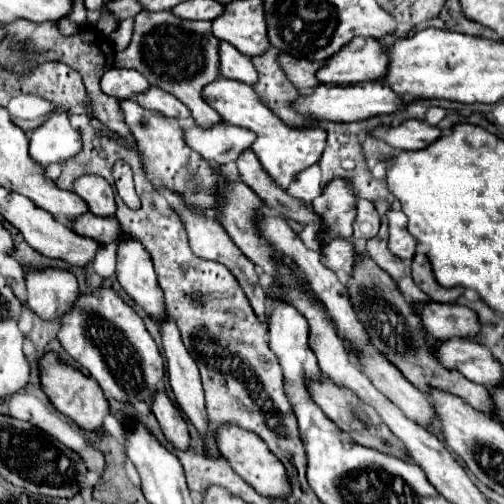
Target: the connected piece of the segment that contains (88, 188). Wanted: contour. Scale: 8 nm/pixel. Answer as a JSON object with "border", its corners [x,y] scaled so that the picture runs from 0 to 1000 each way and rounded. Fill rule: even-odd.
{"border":[[[163,349],[147,361],[147,381],[163,389],[187,429],[218,433],[230,425],[226,377],[202,349]]]}

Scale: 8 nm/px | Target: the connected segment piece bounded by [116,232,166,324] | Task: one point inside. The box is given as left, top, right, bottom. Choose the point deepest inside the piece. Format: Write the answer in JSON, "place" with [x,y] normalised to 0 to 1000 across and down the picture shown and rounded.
{"place":[266,538]}

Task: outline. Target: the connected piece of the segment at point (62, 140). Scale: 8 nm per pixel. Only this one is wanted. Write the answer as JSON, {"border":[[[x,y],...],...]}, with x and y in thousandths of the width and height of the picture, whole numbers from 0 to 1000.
{"border":[[[103,218],[99,234],[75,250],[60,274],[60,310],[79,329],[119,325],[163,298],[159,262],[139,250],[127,218]]]}

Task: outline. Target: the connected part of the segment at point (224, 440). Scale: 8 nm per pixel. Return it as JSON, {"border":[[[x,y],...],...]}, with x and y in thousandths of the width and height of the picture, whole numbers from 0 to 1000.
{"border":[[[456,841],[456,845],[440,845],[429,857],[429,873],[433,873],[433,889],[437,889],[440,905],[452,909],[464,937],[472,937],[516,984],[560,988],[560,992],[571,988],[571,980],[579,976],[579,960],[567,944],[567,929],[560,929],[560,917],[528,889],[528,881],[516,865]]]}

